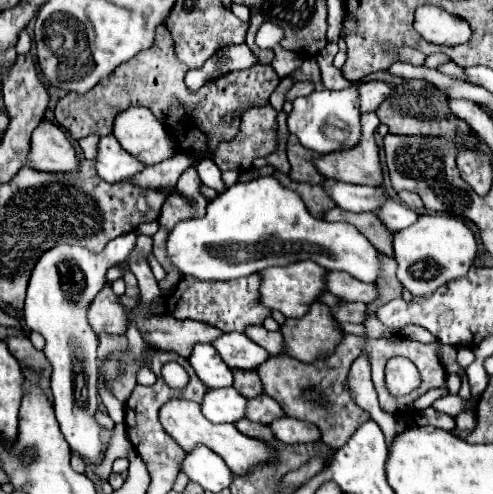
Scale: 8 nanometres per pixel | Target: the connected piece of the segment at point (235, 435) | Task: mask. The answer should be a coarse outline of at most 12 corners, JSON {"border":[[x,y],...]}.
{"border":[[172,398],[160,424],[188,452],[216,452],[246,474],[274,454],[234,424],[212,424],[200,404]]}

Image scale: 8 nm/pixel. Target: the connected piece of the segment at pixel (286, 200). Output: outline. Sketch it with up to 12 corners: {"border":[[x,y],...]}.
{"border":[[262,176],[178,222],[182,276],[234,280],[294,260],[376,284],[380,252]]}

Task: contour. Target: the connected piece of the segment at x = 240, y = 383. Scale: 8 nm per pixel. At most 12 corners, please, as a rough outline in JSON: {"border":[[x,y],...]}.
{"border":[[234,368],[234,388],[242,396],[262,394],[256,370]]}

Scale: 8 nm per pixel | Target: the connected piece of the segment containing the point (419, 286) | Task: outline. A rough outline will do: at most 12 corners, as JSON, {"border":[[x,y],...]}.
{"border":[[420,214],[394,234],[398,280],[428,296],[468,272],[476,238],[456,216]]}

